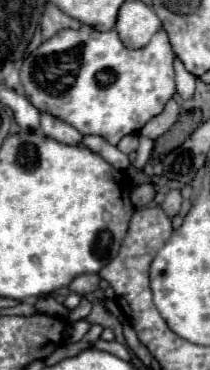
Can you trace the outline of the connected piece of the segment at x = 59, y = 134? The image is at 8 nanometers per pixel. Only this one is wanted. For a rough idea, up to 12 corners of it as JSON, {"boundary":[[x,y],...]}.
{"boundary":[[41,113],[41,133],[77,145],[83,135],[69,123]]}

